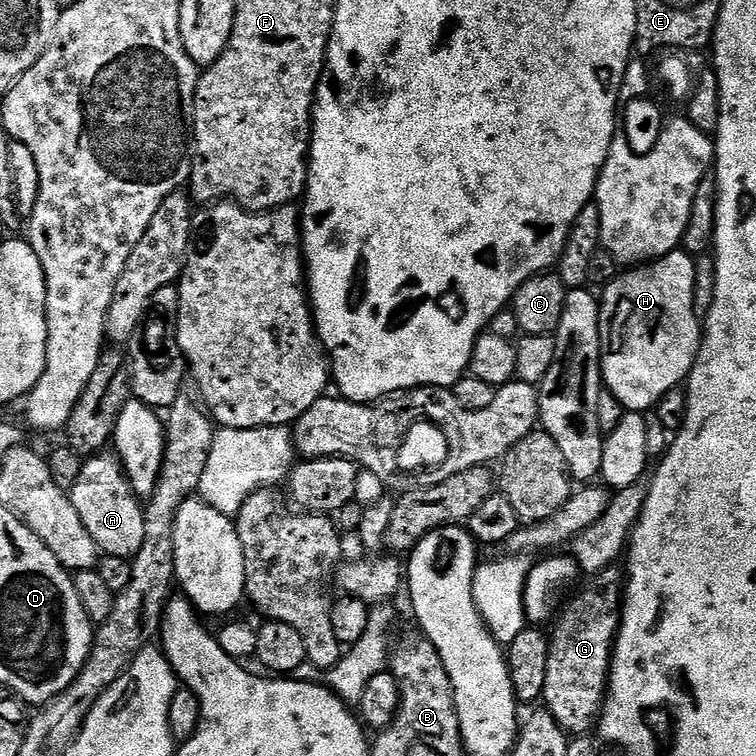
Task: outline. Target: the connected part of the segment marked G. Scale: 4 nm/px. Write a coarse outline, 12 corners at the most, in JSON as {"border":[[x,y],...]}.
{"border":[[613,566],[559,609],[542,704],[568,734],[597,723],[620,629]]}

